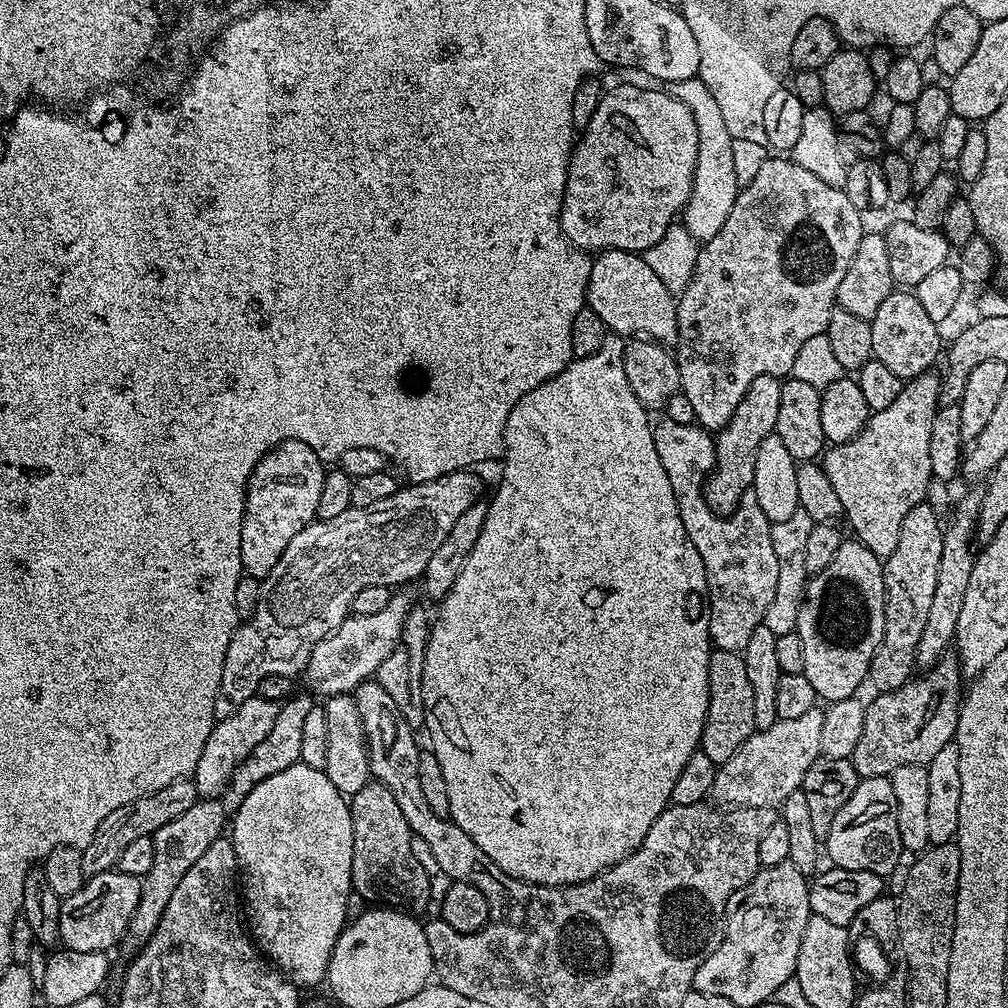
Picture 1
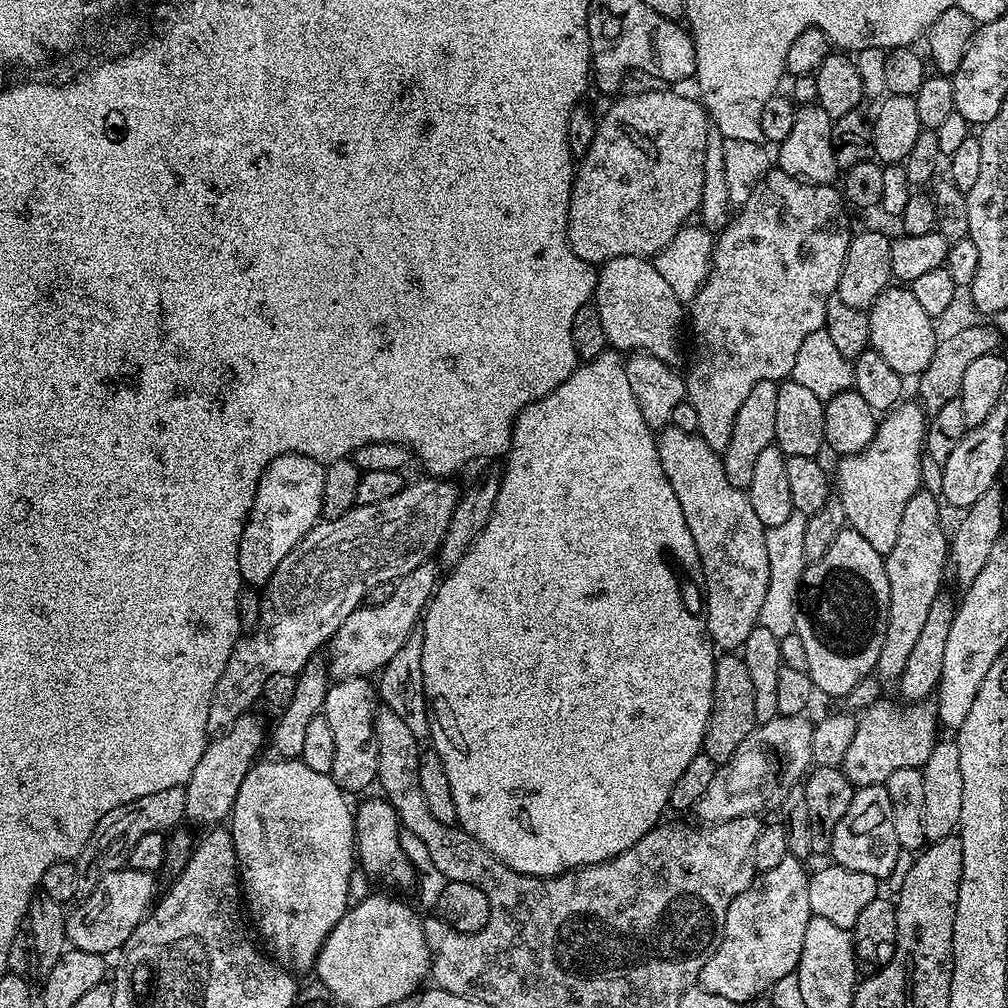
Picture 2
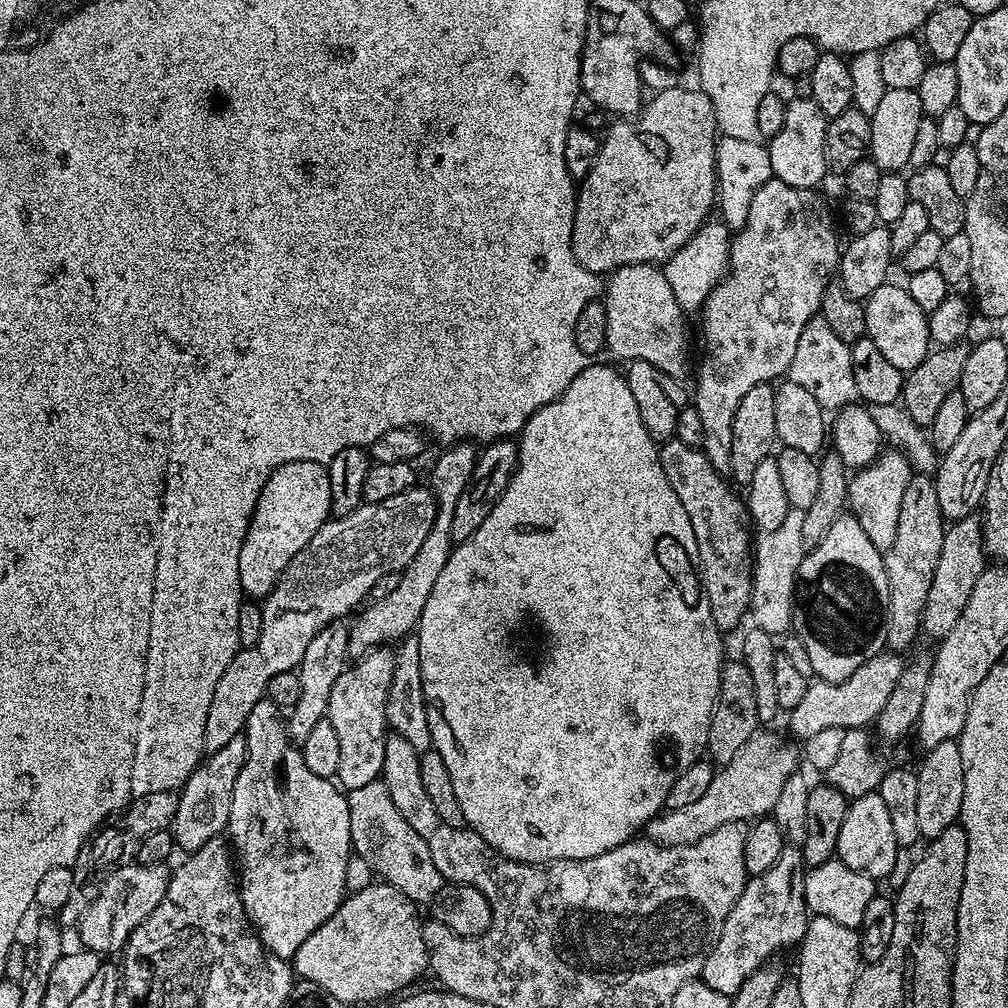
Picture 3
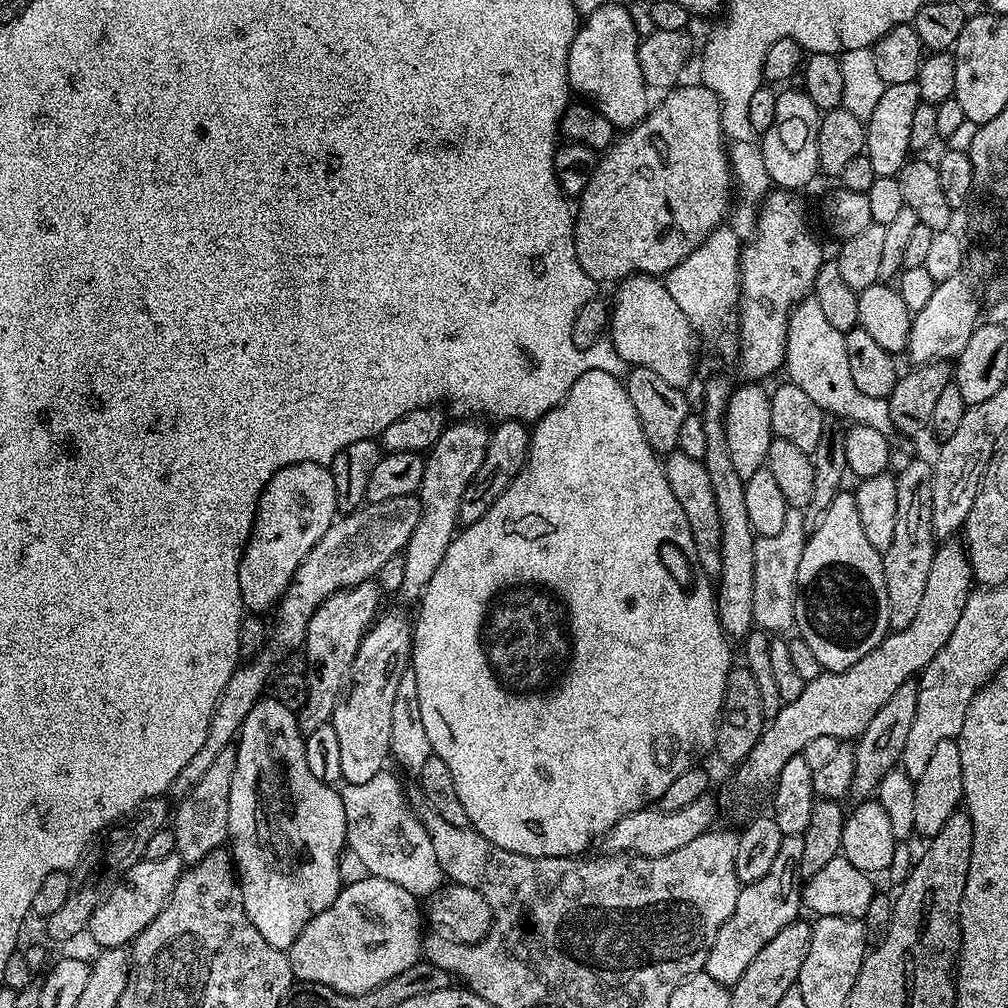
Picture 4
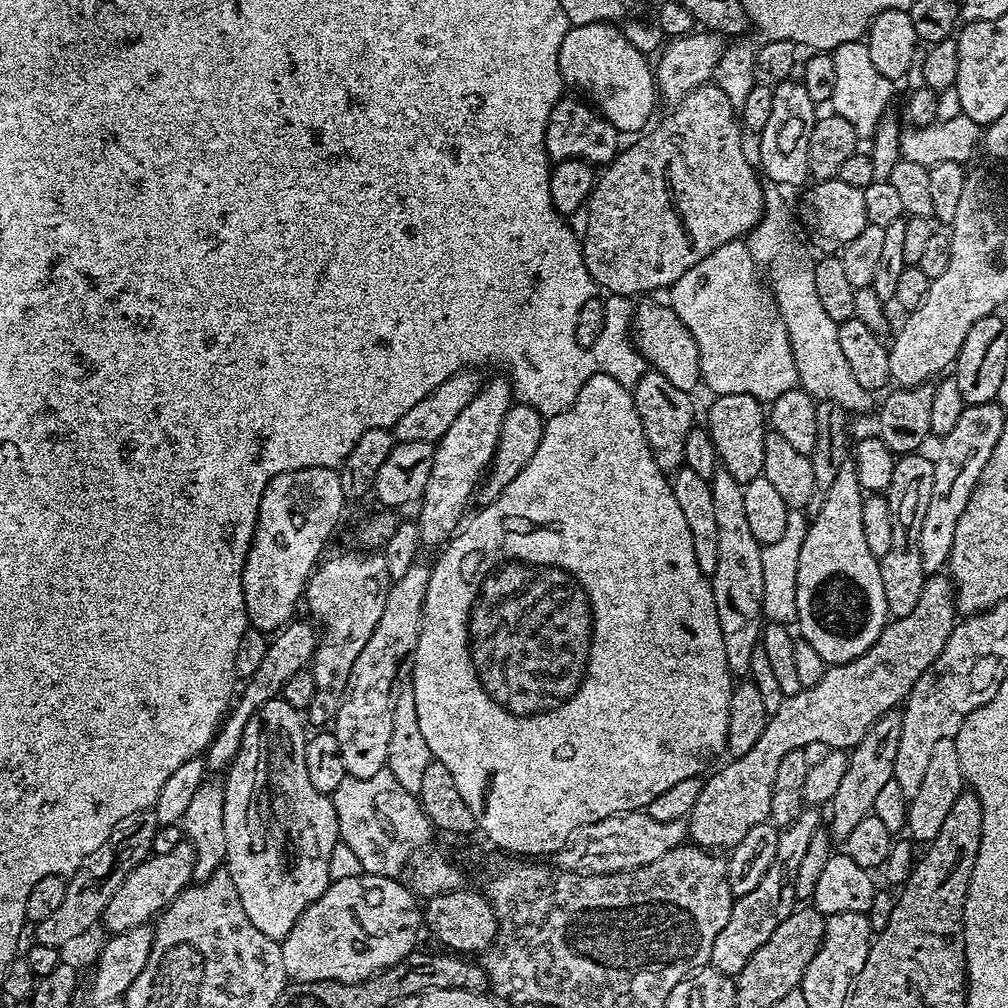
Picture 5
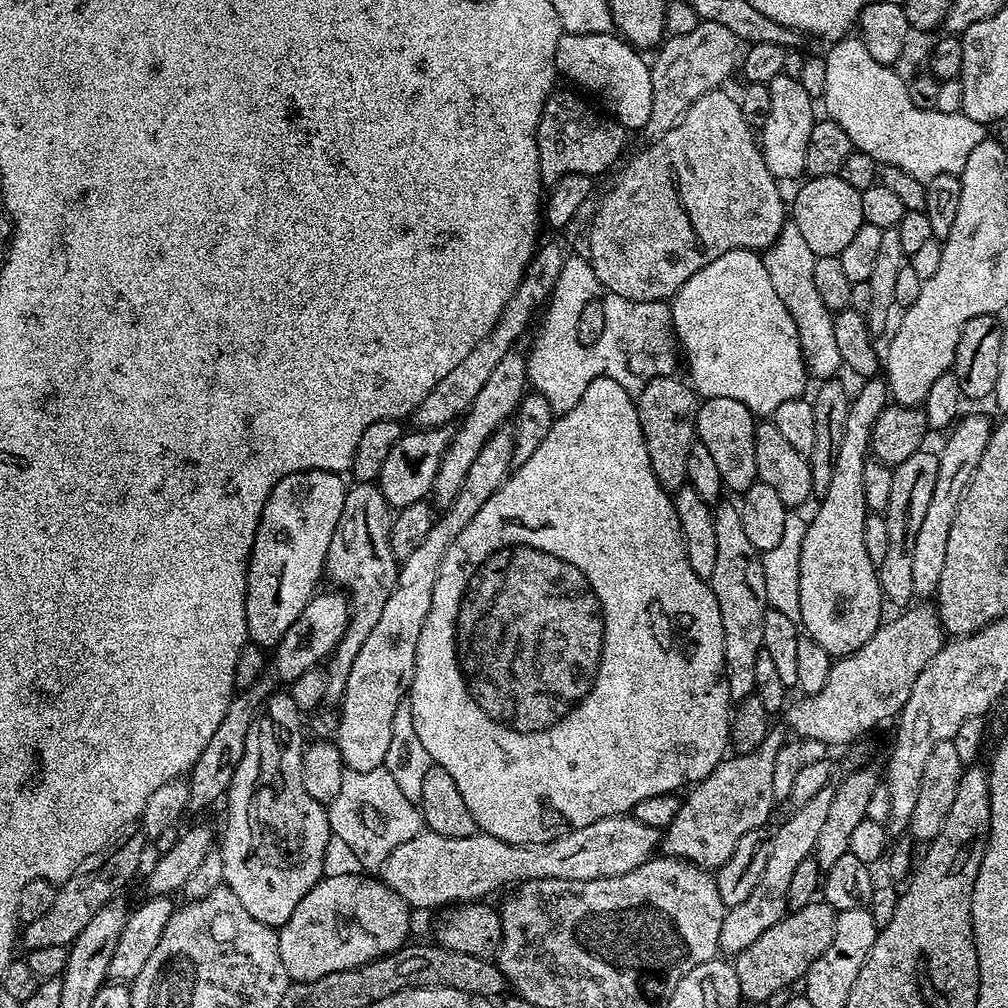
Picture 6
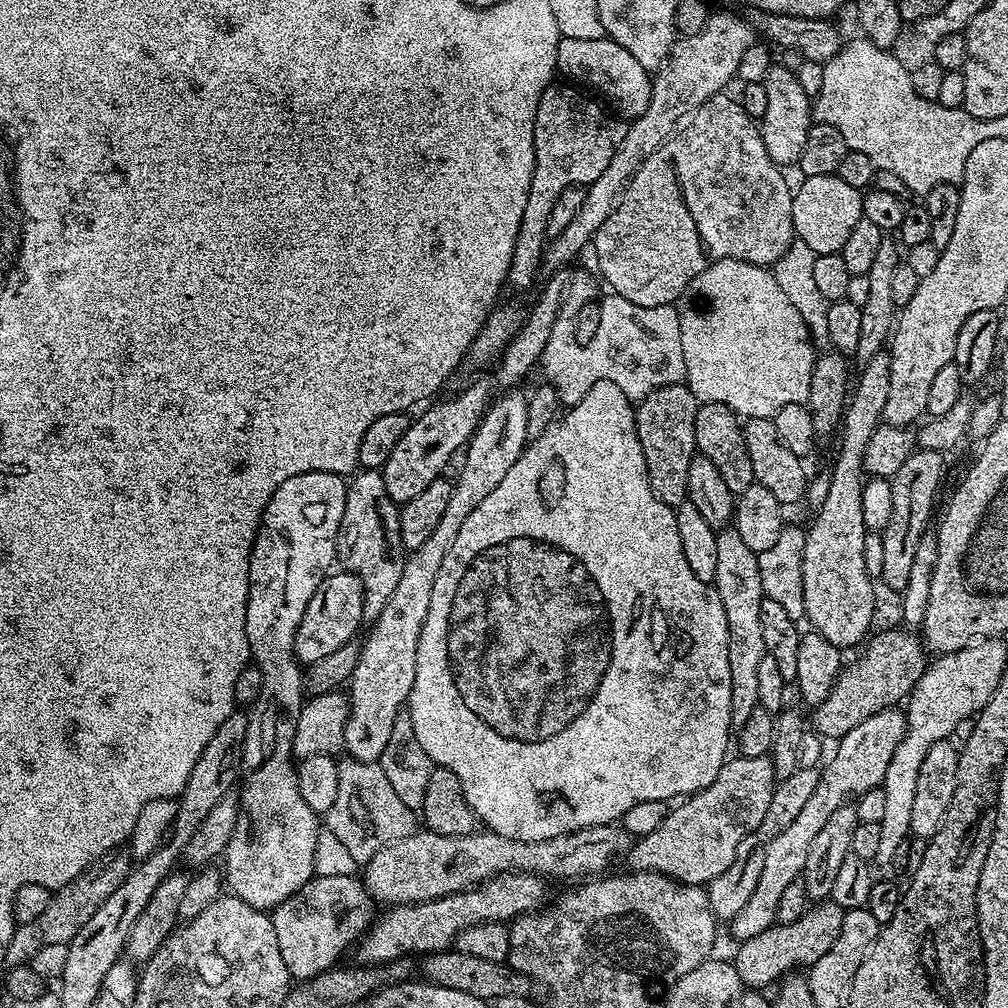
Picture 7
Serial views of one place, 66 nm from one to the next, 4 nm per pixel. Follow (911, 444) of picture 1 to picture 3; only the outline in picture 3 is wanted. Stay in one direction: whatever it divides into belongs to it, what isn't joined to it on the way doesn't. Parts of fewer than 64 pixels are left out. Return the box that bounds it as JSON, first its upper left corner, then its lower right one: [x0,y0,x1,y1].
[847,451,914,550]

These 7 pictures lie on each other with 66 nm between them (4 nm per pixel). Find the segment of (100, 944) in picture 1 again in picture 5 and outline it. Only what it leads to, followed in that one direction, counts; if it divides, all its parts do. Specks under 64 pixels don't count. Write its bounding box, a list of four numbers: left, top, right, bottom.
[103,842,194,934]

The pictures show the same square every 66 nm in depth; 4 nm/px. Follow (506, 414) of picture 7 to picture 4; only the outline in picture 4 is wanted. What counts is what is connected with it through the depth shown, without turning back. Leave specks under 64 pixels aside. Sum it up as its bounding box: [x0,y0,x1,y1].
[331,612,414,784]

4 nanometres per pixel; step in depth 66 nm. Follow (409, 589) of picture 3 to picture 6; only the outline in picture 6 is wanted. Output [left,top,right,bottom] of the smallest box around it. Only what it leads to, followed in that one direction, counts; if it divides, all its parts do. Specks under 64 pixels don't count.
[430,350,529,509]

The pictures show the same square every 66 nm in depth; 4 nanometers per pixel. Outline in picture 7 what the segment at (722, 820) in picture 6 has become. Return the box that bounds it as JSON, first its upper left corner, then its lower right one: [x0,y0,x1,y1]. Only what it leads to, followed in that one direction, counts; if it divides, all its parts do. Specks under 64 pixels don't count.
[627,754,774,885]

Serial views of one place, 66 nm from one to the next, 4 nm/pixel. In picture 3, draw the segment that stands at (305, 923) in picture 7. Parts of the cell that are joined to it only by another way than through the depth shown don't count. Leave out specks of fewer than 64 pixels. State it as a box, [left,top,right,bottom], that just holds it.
[295,882,428,1006]

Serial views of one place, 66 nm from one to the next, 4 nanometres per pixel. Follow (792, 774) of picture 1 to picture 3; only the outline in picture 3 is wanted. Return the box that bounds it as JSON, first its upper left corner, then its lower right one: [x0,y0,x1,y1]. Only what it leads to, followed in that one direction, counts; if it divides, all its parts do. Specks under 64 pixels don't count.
[646,730,802,848]

